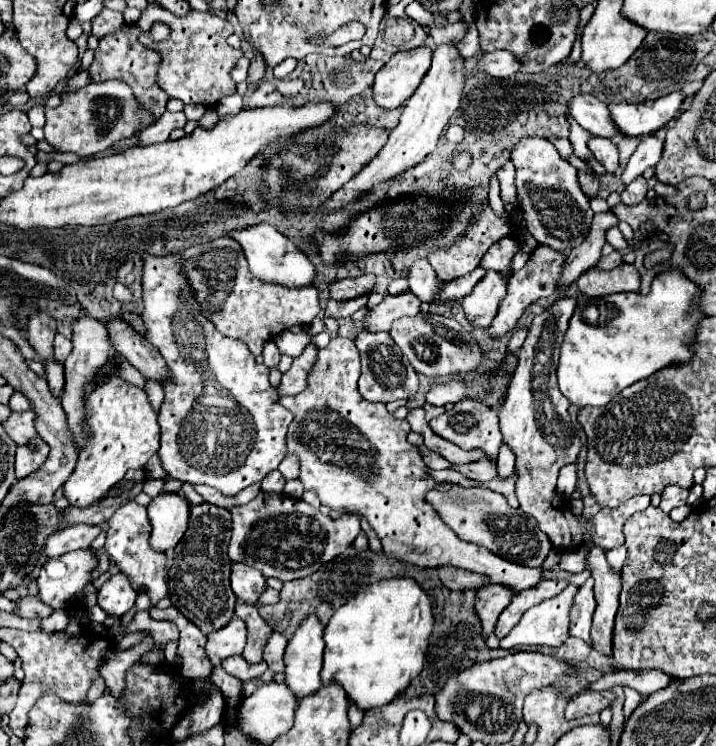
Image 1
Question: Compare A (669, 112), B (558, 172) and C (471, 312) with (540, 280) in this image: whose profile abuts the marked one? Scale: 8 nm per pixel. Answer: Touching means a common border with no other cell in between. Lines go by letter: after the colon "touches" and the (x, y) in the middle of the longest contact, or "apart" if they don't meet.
A: apart
B: touches (551, 248)
C: touches (498, 304)

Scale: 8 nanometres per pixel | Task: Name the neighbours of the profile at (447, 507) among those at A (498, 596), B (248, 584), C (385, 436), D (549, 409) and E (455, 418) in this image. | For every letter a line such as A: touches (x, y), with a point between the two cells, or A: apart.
A: apart
B: apart
C: touches (469, 540)
D: touches (538, 525)
E: apart

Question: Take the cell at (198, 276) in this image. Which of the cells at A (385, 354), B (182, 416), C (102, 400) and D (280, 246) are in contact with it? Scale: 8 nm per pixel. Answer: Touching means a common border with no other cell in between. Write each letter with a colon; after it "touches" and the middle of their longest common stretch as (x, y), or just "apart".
A: apart
B: touches (205, 316)
C: apart
D: touches (257, 276)

